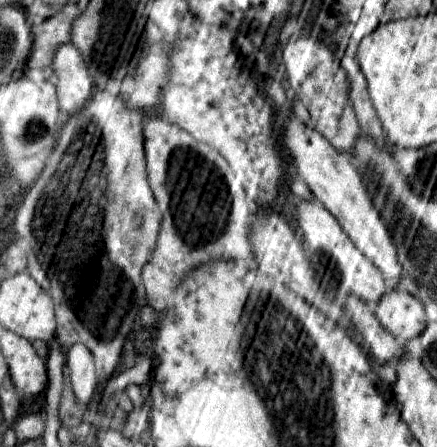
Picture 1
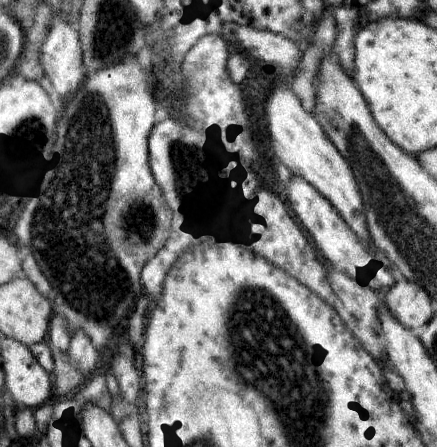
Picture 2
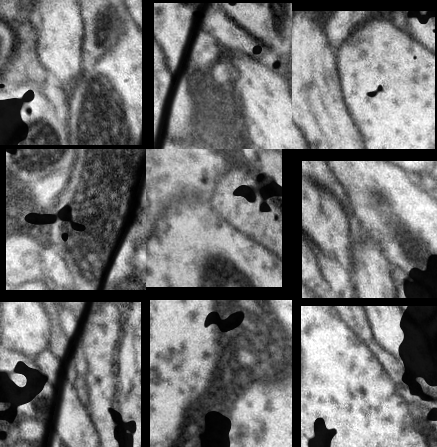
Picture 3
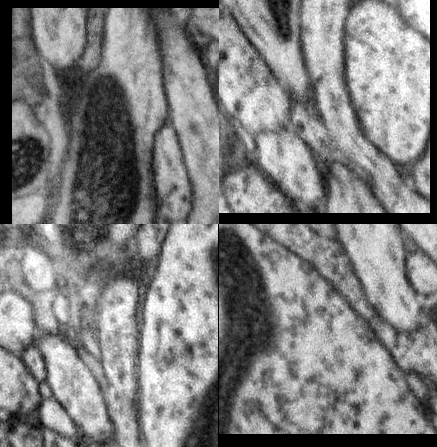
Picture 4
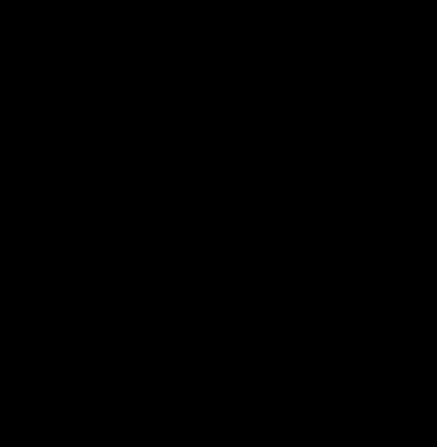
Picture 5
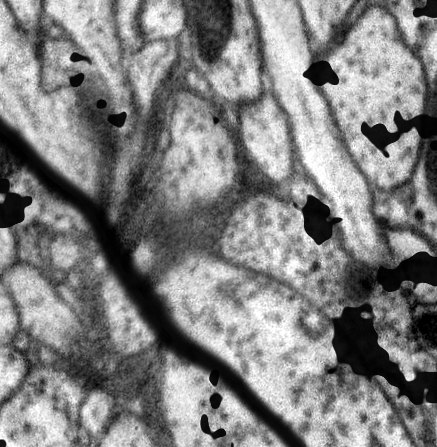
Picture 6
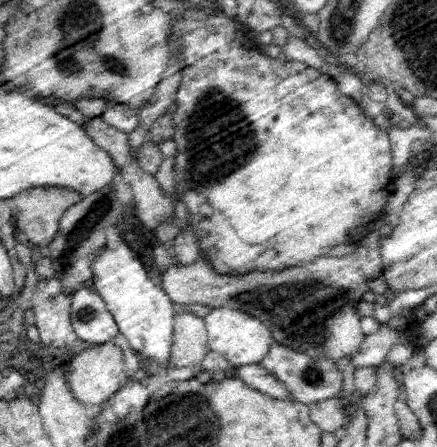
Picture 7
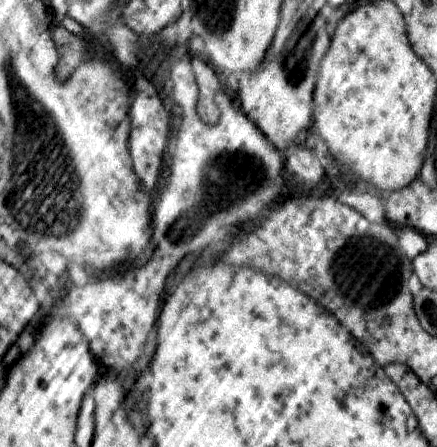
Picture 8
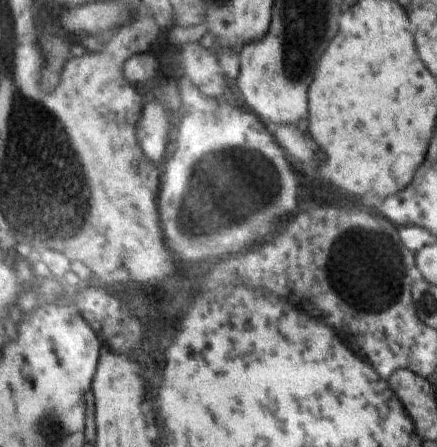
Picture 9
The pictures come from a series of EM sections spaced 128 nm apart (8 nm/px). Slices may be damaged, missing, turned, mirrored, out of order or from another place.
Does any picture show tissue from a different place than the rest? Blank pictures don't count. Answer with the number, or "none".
7

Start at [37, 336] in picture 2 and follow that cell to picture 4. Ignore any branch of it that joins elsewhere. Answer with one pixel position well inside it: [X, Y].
[11, 325]

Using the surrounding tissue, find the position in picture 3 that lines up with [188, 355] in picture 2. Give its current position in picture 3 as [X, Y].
[180, 354]

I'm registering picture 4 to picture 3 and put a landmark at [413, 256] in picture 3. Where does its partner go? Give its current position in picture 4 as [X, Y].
[415, 234]

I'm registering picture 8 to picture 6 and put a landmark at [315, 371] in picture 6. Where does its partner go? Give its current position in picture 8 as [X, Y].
[328, 358]

